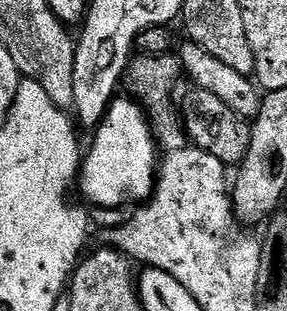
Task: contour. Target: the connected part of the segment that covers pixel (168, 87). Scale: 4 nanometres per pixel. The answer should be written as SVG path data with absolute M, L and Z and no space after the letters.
M168 53L165 55L145 55L136 54L131 62L127 64L127 72L125 74L125 87L128 87L130 98L136 100L143 113L147 117L147 124L151 127L151 135L154 137L160 152L176 151L182 147L188 146L187 129L183 121L180 108L177 106L177 95L175 99L175 82L179 78L184 78L184 69L180 63L178 54Z

